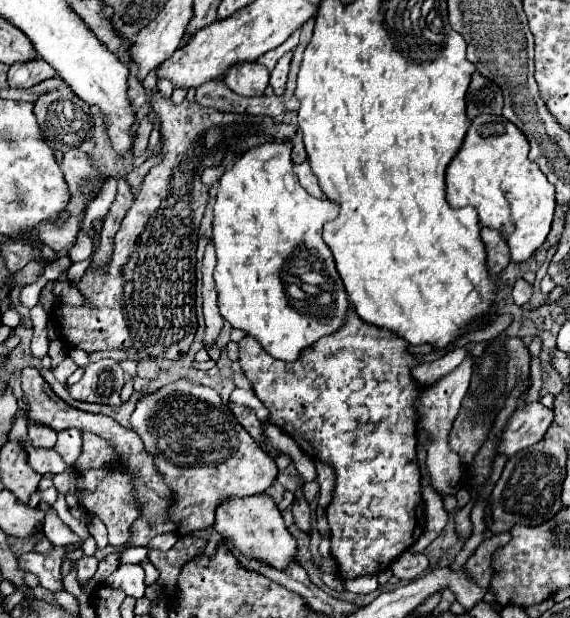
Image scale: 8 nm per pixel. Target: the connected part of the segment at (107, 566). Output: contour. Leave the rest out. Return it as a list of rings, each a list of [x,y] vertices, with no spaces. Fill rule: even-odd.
[[[113,552],[113,554],[109,554],[103,562],[99,562],[99,568],[97,568],[97,574],[95,574],[95,578],[97,578],[99,582],[103,582],[109,574],[113,574],[113,570],[117,568],[117,558],[119,558],[119,554],[121,554],[121,552]]]

